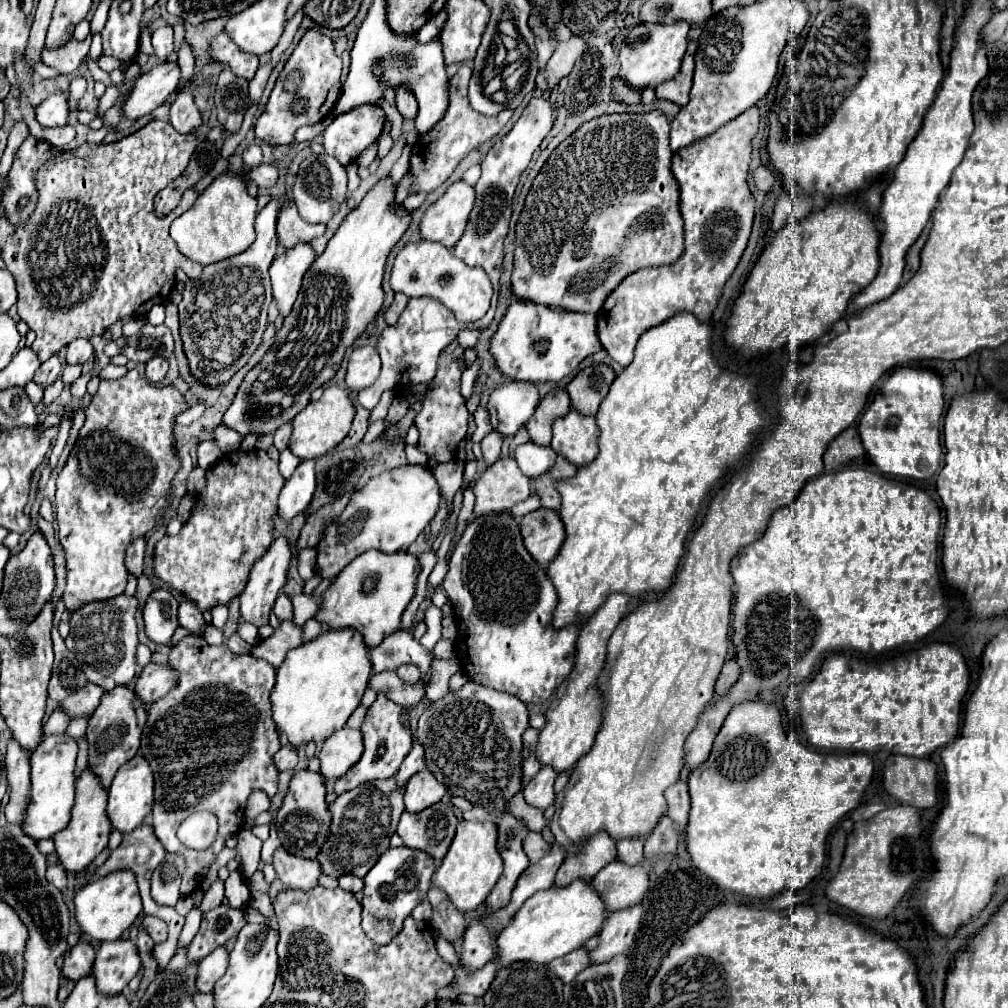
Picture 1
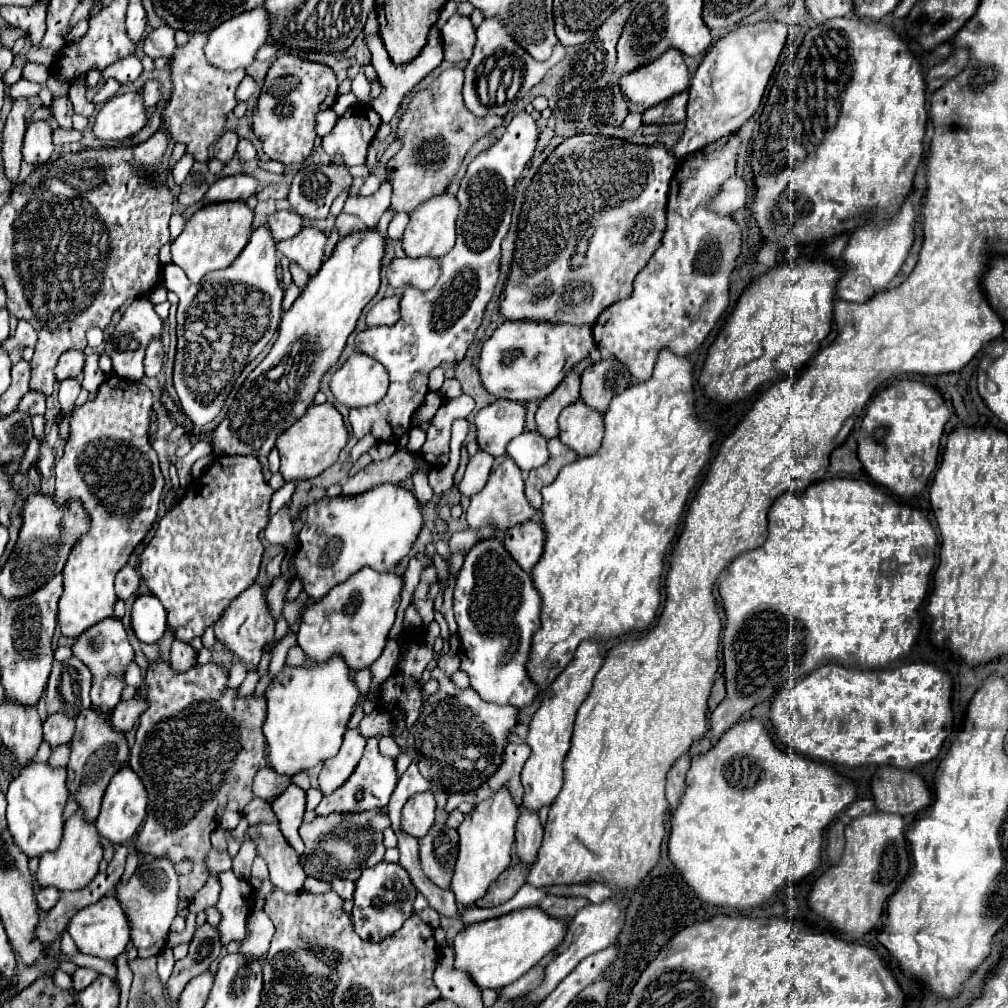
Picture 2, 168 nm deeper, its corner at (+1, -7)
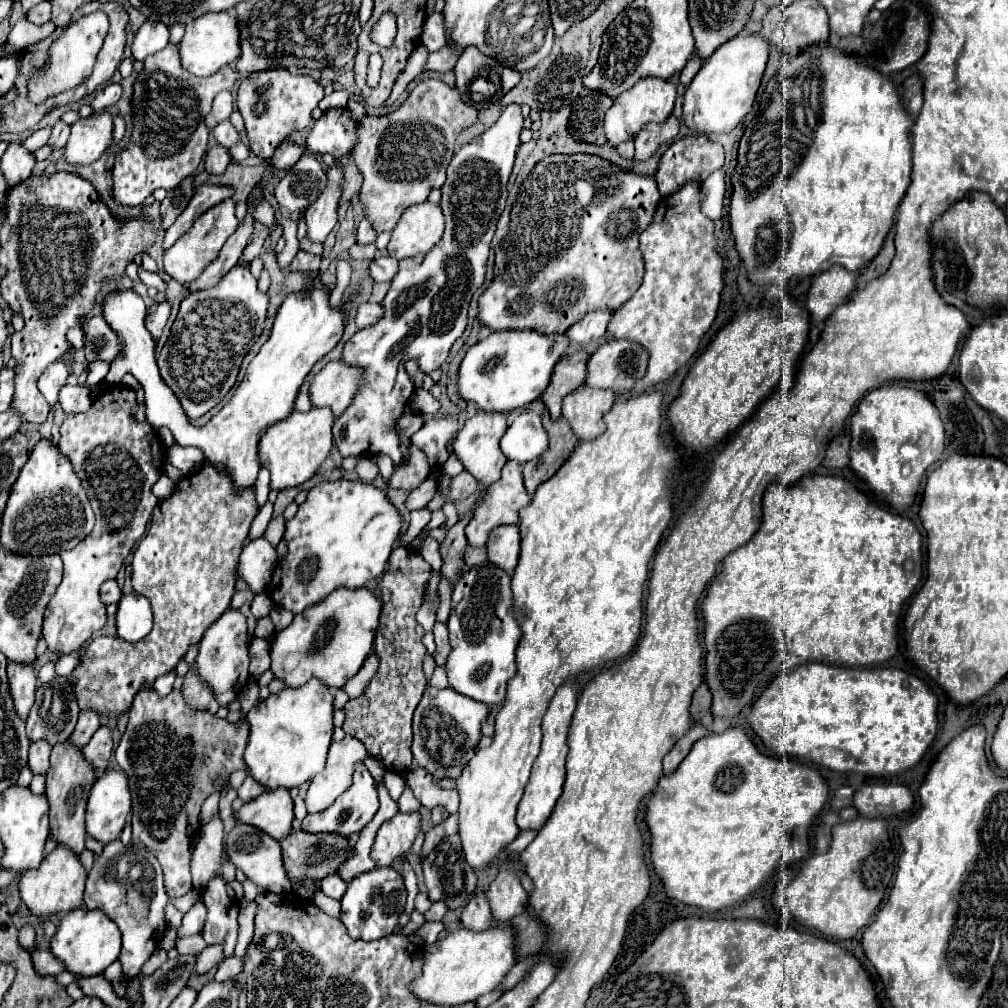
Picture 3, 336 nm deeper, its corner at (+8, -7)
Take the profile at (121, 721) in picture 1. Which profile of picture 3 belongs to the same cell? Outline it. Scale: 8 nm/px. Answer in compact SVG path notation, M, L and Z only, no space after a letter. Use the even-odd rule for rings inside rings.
M68 741L54 745L50 757L50 769L46 773L46 799L50 805L50 837L56 841L56 845L70 849L74 855L80 855L84 851L84 837L86 837L84 811L94 781L96 773L92 765L84 761L82 751L78 751Z

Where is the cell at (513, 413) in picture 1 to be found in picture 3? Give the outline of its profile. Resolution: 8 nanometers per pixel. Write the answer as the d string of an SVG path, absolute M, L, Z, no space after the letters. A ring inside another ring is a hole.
M478 411L472 419L466 421L466 425L458 431L454 443L452 443L452 451L454 455L462 461L464 469L468 473L472 473L482 487L488 487L490 483L498 481L500 479L500 471L504 467L504 463L508 461L506 455L502 453L500 449L500 439L506 431L508 423L506 423L506 415L504 413L484 413L484 411Z

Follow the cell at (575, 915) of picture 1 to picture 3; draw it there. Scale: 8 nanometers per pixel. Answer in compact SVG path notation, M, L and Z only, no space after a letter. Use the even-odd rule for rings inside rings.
M494 925L486 931L470 931L460 927L448 933L446 939L424 947L422 973L410 983L412 995L432 1005L456 1007L468 1001L476 1001L480 995L494 991L504 975L514 965L514 933L510 925Z

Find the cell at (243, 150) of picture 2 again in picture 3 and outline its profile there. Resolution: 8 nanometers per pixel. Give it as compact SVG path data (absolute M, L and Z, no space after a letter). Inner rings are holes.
M226 119L226 121L220 121L216 127L214 127L214 137L216 137L216 141L220 143L220 145L224 145L224 147L232 147L234 143L238 143L240 141L240 135L236 133L236 129L234 129L234 125L230 123L230 119Z

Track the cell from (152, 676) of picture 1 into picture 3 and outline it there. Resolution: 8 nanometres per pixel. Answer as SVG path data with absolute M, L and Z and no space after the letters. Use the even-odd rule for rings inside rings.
M100 727L90 743L82 749L82 755L96 769L96 777L100 777L106 771L112 755L112 731L108 727Z

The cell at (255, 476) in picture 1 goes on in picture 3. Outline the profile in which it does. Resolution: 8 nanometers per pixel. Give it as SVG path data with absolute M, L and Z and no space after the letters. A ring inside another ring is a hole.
M202 463L198 471L184 475L176 483L174 493L168 499L158 501L152 513L150 531L140 539L132 559L132 587L136 593L150 599L154 611L154 627L148 637L138 643L128 643L120 637L96 637L90 641L86 655L68 675L68 683L72 685L82 711L92 709L98 715L120 717L130 709L136 693L142 687L152 687L158 675L164 675L178 665L190 645L200 643L204 631L230 607L238 557L256 513L258 505L254 499L254 489L248 487L242 493L236 493L228 475L218 473L210 463Z

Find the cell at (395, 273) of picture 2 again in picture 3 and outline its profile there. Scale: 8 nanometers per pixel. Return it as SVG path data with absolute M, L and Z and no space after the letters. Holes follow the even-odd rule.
M378 257L370 263L368 273L374 281L392 281L398 271L398 261L394 257Z

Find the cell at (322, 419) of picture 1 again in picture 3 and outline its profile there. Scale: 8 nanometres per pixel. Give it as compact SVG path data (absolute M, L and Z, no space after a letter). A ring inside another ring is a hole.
M310 409L308 413L292 411L284 421L278 421L264 433L258 445L258 461L270 471L270 489L282 491L312 479L318 465L328 457L334 445L332 419L330 409Z

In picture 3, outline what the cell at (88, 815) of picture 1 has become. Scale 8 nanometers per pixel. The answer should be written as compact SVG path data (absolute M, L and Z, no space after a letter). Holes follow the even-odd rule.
M56 847L36 871L22 873L18 881L18 893L30 913L34 913L36 917L52 917L56 913L68 913L82 907L84 883L86 883L86 869L82 867L80 859L72 855L68 849Z

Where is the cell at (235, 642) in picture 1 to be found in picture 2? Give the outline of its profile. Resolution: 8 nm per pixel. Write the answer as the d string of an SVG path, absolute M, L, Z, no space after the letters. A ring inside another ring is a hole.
M235 660L231 666L231 669L229 670L229 681L227 683L227 686L238 689L244 681L246 675L247 669L244 663Z

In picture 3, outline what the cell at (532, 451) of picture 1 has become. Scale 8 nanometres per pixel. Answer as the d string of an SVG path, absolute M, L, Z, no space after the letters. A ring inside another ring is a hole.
M526 411L520 413L506 429L500 447L508 459L520 465L538 459L548 449L548 435L542 427L542 415Z

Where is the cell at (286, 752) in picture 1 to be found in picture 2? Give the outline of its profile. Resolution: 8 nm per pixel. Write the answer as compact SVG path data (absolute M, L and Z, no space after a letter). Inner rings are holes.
M265 767L255 775L253 793L259 799L273 801L277 795L285 791L285 787L289 787L289 783L291 783L291 777L283 777L281 773L275 773L271 767Z

